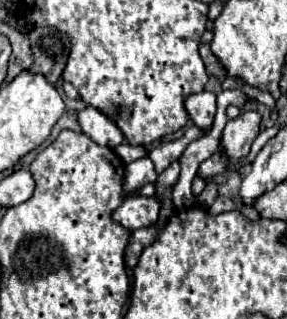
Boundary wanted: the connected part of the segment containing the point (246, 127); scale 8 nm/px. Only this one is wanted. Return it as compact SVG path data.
M245 111L239 117L227 121L221 137L221 147L229 159L239 159L249 153L251 143L259 135L259 125L261 115L257 111Z

